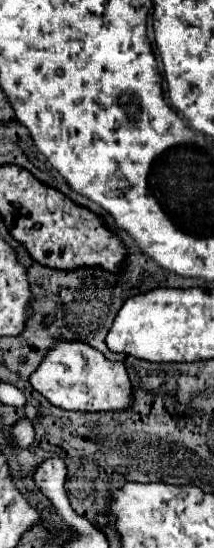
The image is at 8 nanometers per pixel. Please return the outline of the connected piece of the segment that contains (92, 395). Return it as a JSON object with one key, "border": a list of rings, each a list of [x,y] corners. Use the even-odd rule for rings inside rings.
{"border":[[[62,339],[46,351],[46,359],[38,365],[34,375],[30,375],[32,387],[44,395],[52,405],[68,411],[110,411],[124,409],[132,397],[132,383],[128,379],[122,361],[108,361],[98,349],[90,349],[88,343]],[[88,383],[92,385],[88,391]]]}

